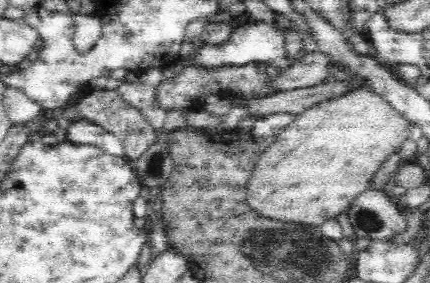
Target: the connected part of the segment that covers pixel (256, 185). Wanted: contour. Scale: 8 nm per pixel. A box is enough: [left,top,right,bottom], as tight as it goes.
[246,86,411,226]

